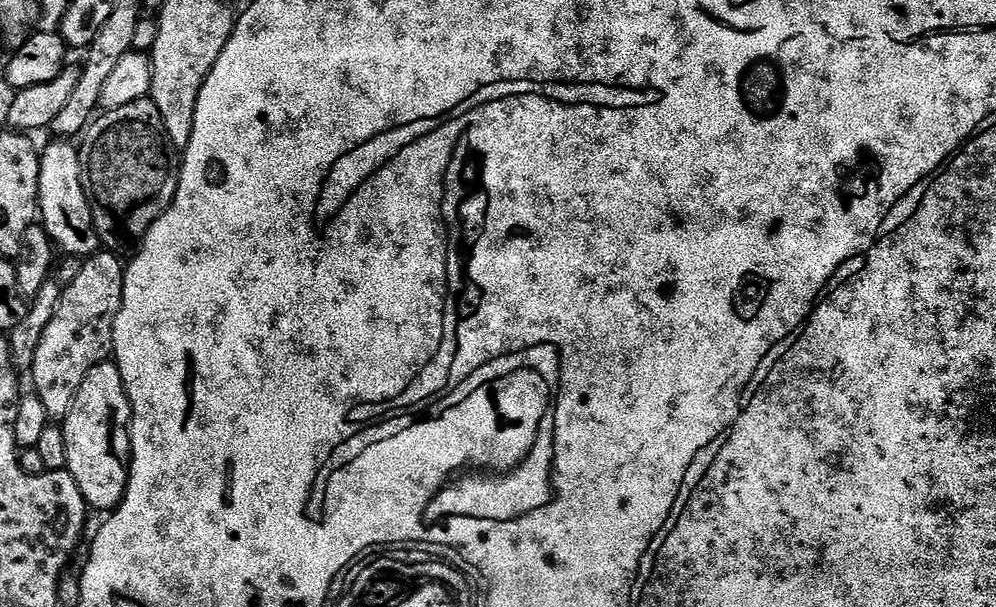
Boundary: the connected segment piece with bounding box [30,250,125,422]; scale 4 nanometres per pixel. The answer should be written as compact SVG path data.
M101 250L84 260L78 278L61 291L54 318L50 318L50 326L46 326L42 342L38 342L38 354L34 354L30 375L36 387L34 394L42 398L49 421L63 422L67 418L86 374L113 355L114 322L124 297L125 270L116 254L112 250Z

